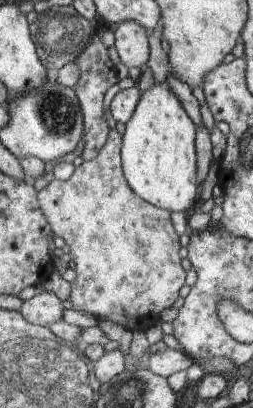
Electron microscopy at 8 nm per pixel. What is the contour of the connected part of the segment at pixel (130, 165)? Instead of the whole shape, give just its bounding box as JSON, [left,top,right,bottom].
[122,84,197,212]

